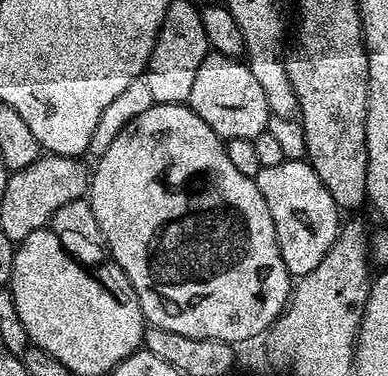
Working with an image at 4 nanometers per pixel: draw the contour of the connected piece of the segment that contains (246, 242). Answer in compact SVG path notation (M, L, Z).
M153 103L150 109L146 109L146 113L142 113L142 117L134 117L134 121L130 121L130 125L126 125L126 129L122 129L122 133L118 133L118 137L114 137L114 142L110 145L110 149L106 149L106 153L99 156L99 158L95 160L95 163L96 171L94 167L90 175L90 202L94 209L94 217L98 217L98 229L102 229L104 243L106 244L106 248L108 247L109 253L112 254L111 262L115 264L115 266L123 269L126 273L126 277L130 281L130 285L136 290L136 296L142 305L142 313L144 314L145 320L147 320L151 326L170 329L170 333L182 333L182 337L217 339L223 343L230 344L235 344L244 338L255 340L258 335L263 336L268 328L272 326L275 319L284 312L284 307L288 304L288 296L294 283L288 274L286 265L282 261L282 253L280 252L280 246L274 233L274 221L270 217L270 209L266 209L266 197L262 197L262 193L258 189L255 179L246 177L246 173L241 173L241 171L230 162L230 153L228 152L225 140L216 135L214 129L210 129L210 125L206 125L206 121L202 121L202 117L198 117L194 114L191 107L183 103Z

